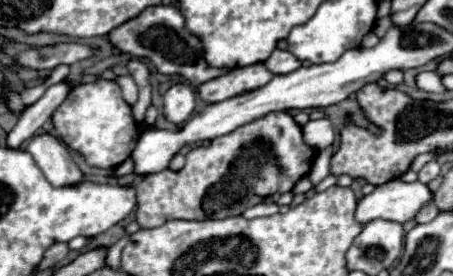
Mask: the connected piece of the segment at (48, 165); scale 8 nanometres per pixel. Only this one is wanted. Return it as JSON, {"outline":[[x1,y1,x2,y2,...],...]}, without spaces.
{"outline":[[50,135,32,137,28,141,26,151,34,157,34,161,42,169,44,177,54,187,76,187,76,183,84,181,82,171,72,161,66,147,62,143,58,143,54,137,50,137]]}

